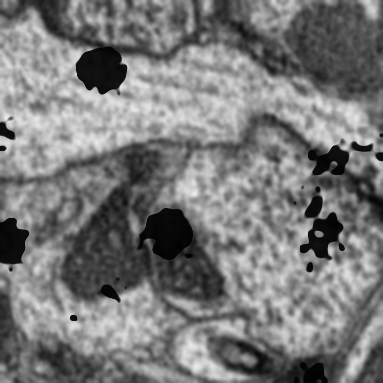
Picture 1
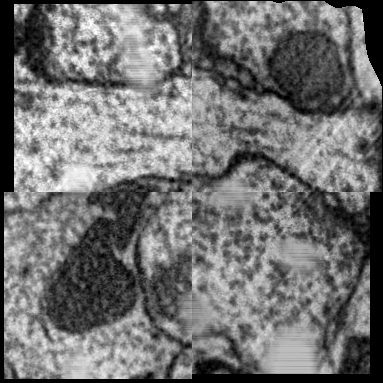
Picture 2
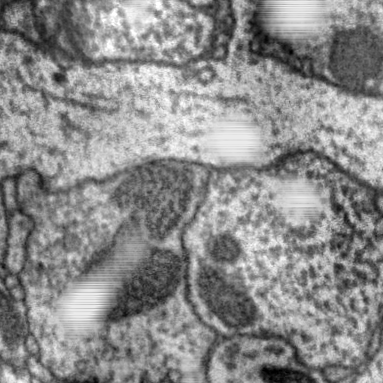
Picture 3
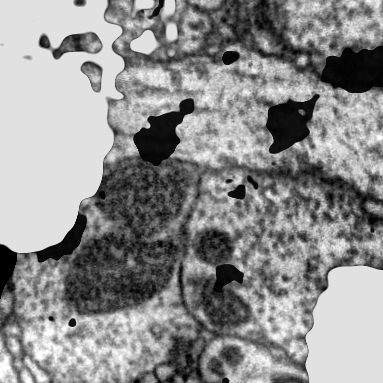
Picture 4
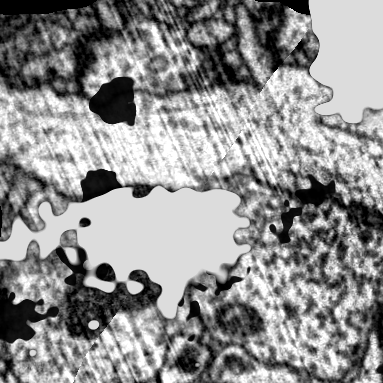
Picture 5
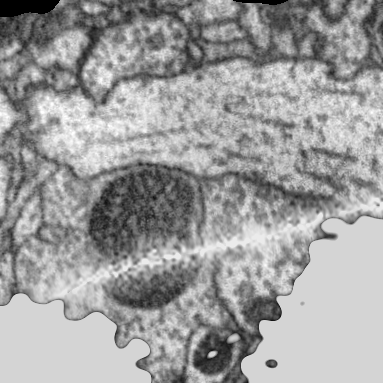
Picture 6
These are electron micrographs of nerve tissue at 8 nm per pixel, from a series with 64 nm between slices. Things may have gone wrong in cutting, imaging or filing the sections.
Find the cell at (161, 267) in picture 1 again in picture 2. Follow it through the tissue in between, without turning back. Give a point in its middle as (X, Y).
(243, 249)

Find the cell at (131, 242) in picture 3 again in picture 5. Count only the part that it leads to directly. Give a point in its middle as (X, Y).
(89, 305)

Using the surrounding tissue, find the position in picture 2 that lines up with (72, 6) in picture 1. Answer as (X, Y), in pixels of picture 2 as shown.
(56, 45)

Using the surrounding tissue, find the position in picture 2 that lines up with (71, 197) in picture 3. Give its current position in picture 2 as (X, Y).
(33, 212)

